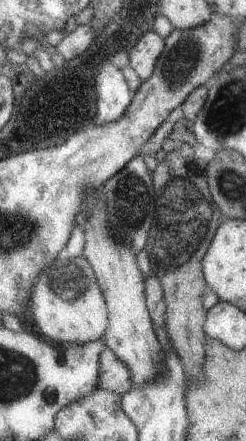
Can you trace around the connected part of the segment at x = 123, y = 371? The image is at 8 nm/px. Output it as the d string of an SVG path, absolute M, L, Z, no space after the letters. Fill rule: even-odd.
M103 347L98 356L100 366L94 373L93 387L122 395L132 387L127 366L113 354L110 348Z

